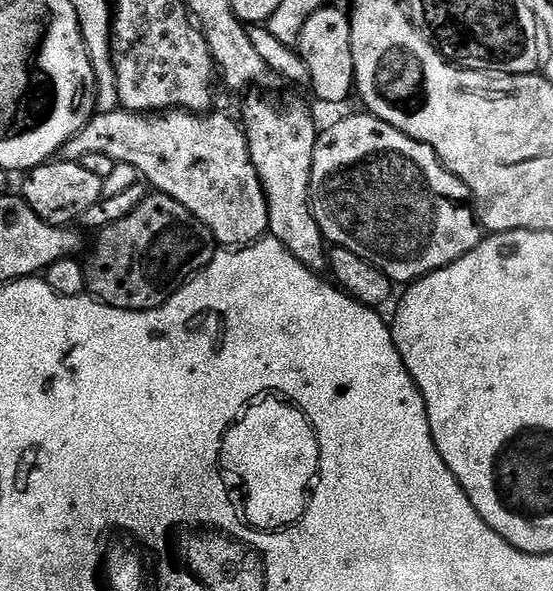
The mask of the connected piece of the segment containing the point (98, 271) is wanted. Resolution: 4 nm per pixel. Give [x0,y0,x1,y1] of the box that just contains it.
[83,193,218,311]

